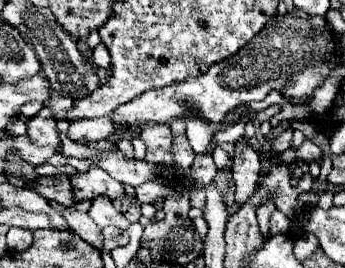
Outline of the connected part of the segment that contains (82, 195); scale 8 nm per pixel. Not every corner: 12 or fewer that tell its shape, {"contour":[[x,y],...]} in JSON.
{"contour":[[104,169],[72,175],[76,203],[106,195],[124,197],[122,183]]}

